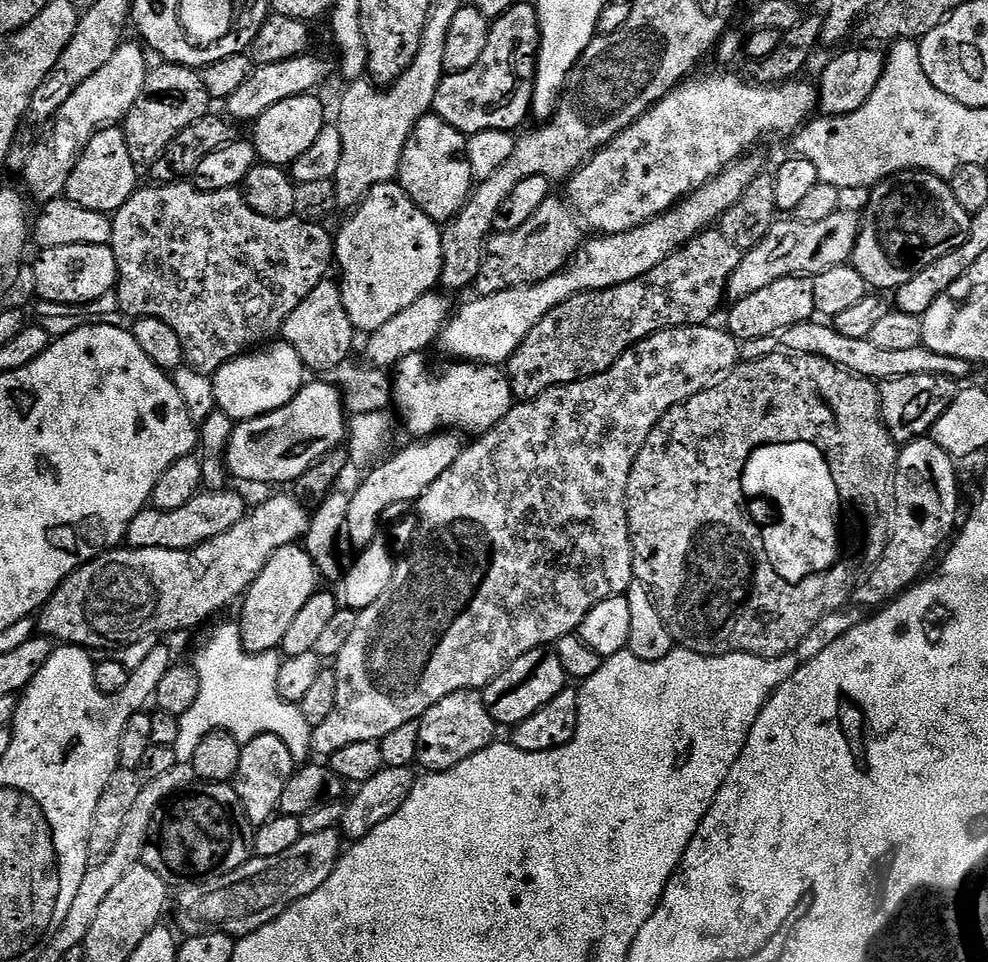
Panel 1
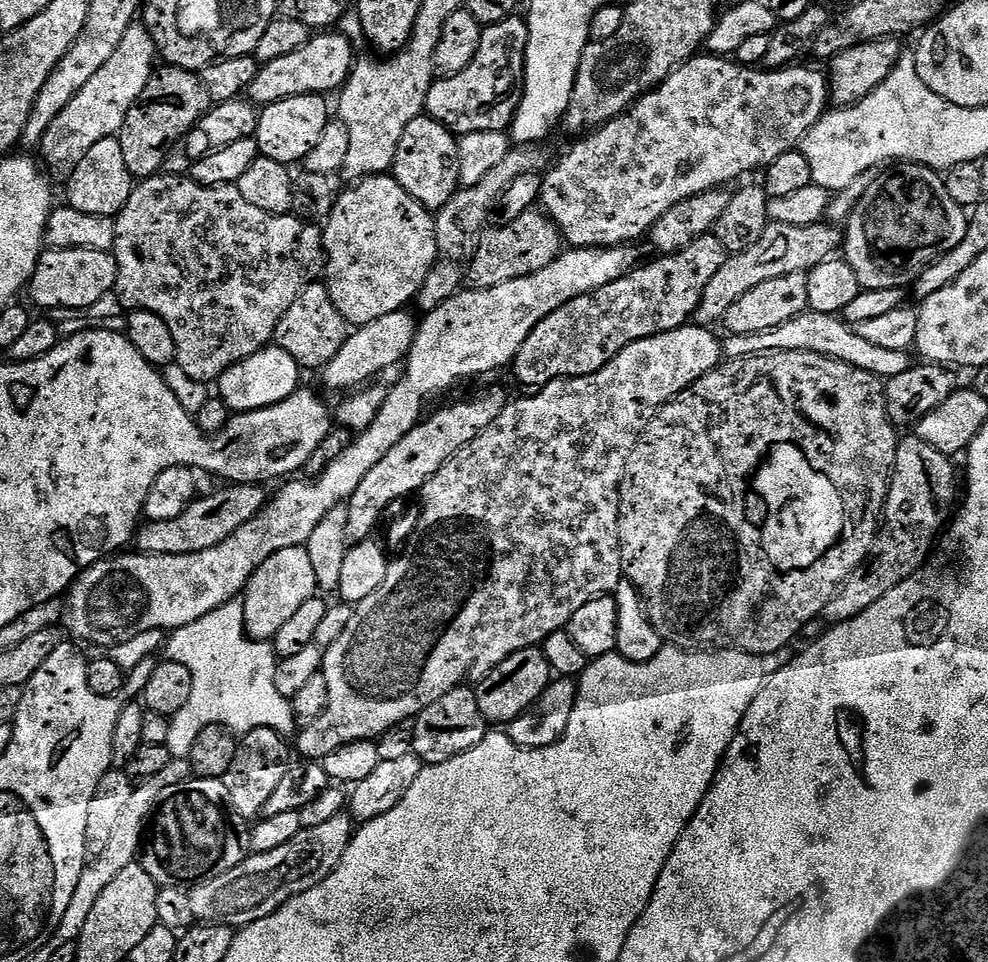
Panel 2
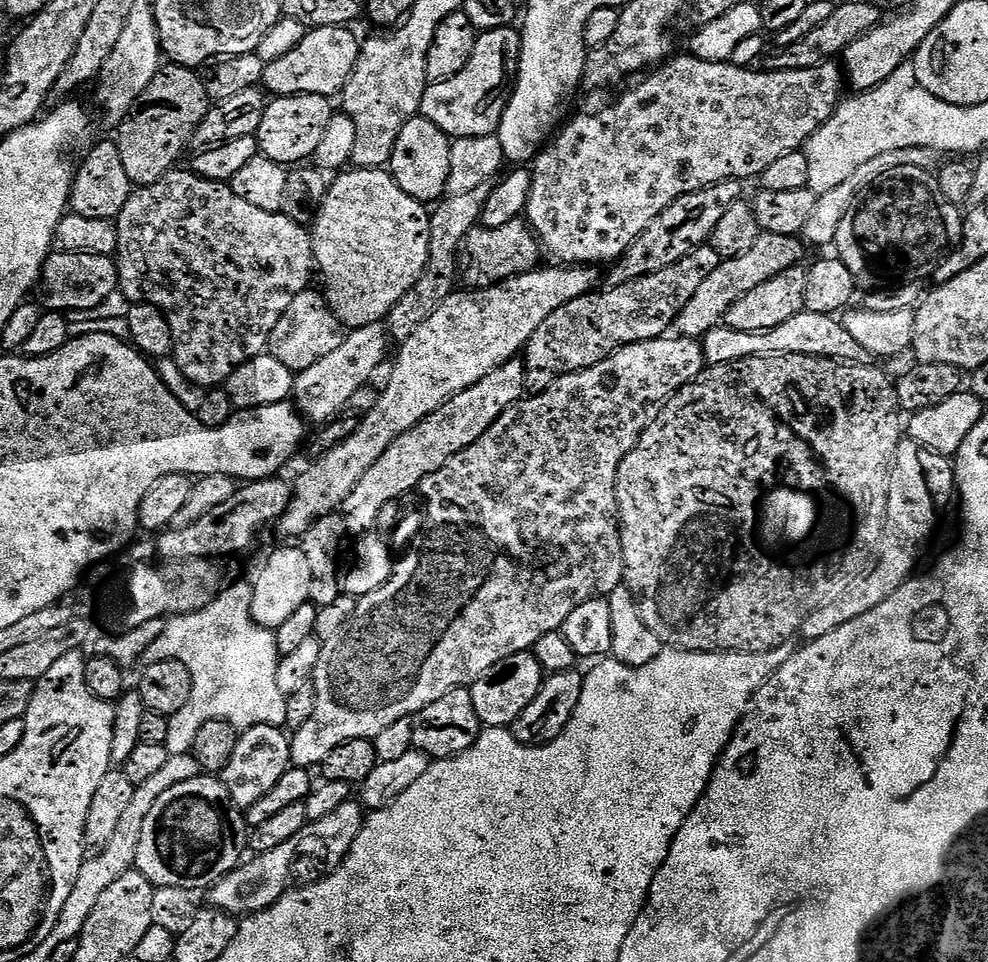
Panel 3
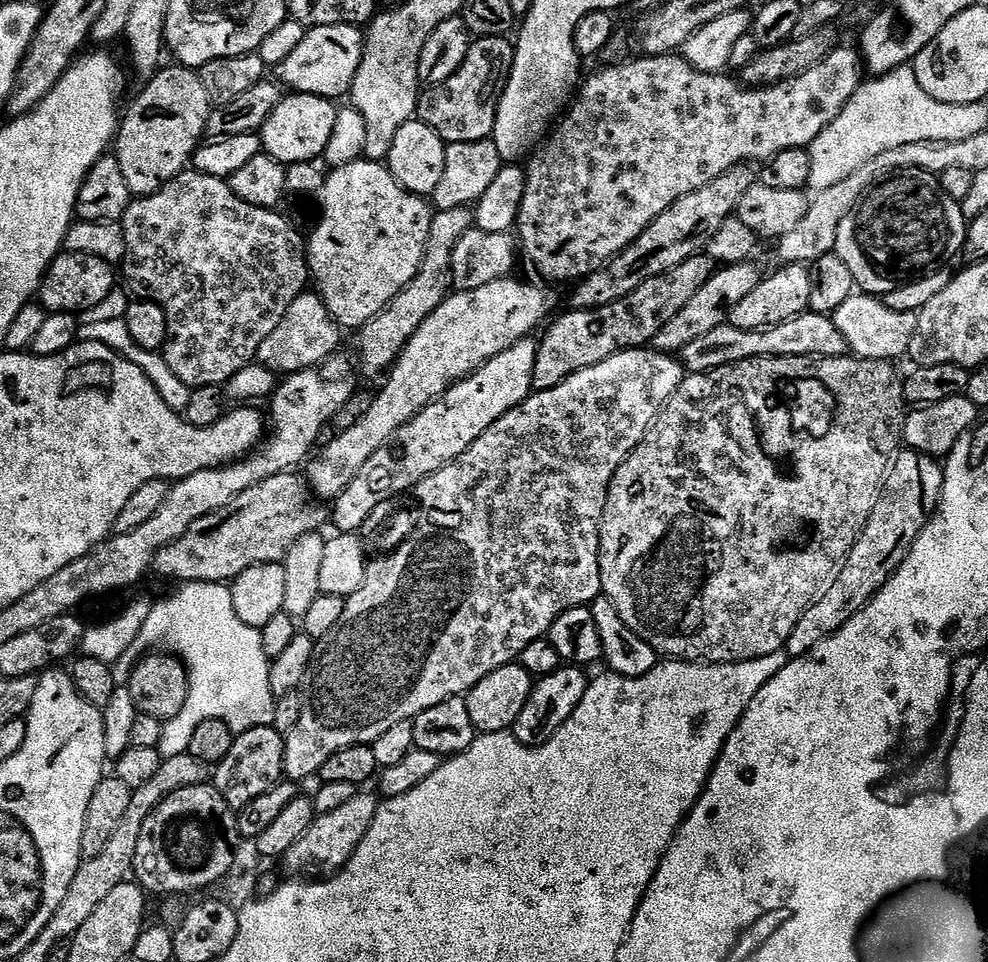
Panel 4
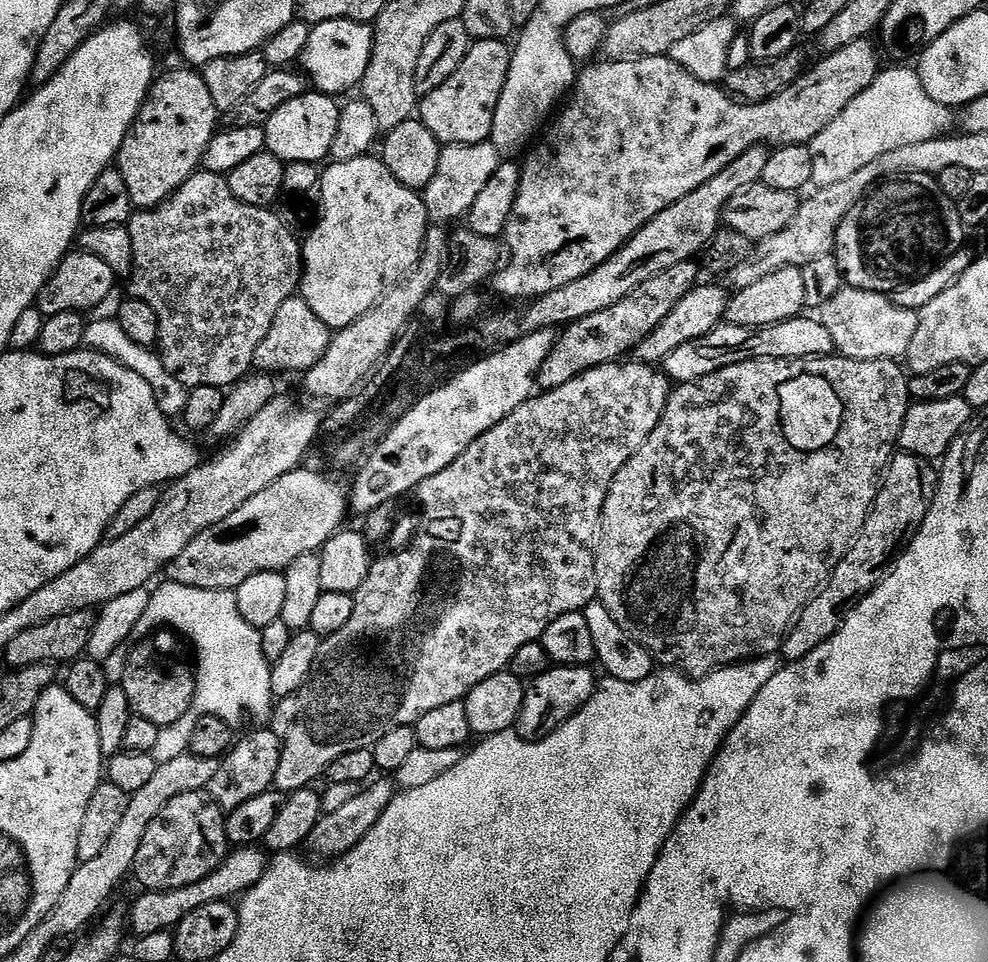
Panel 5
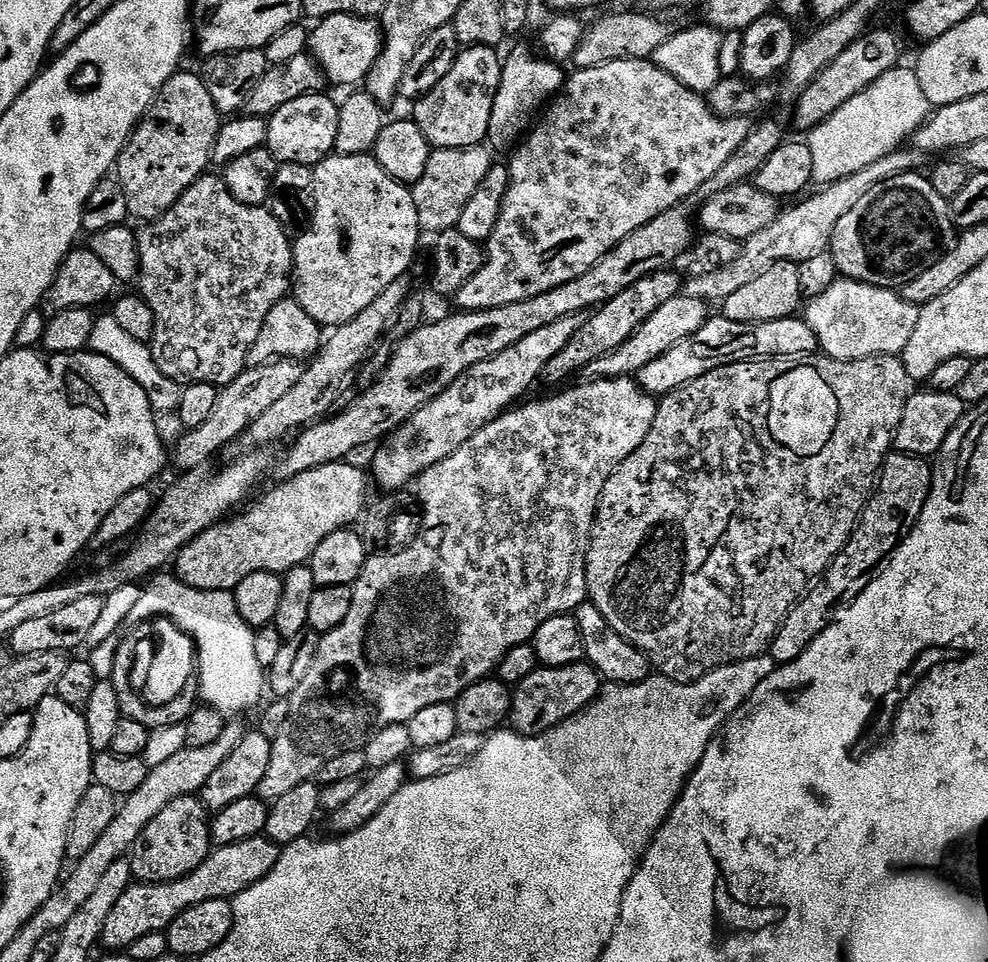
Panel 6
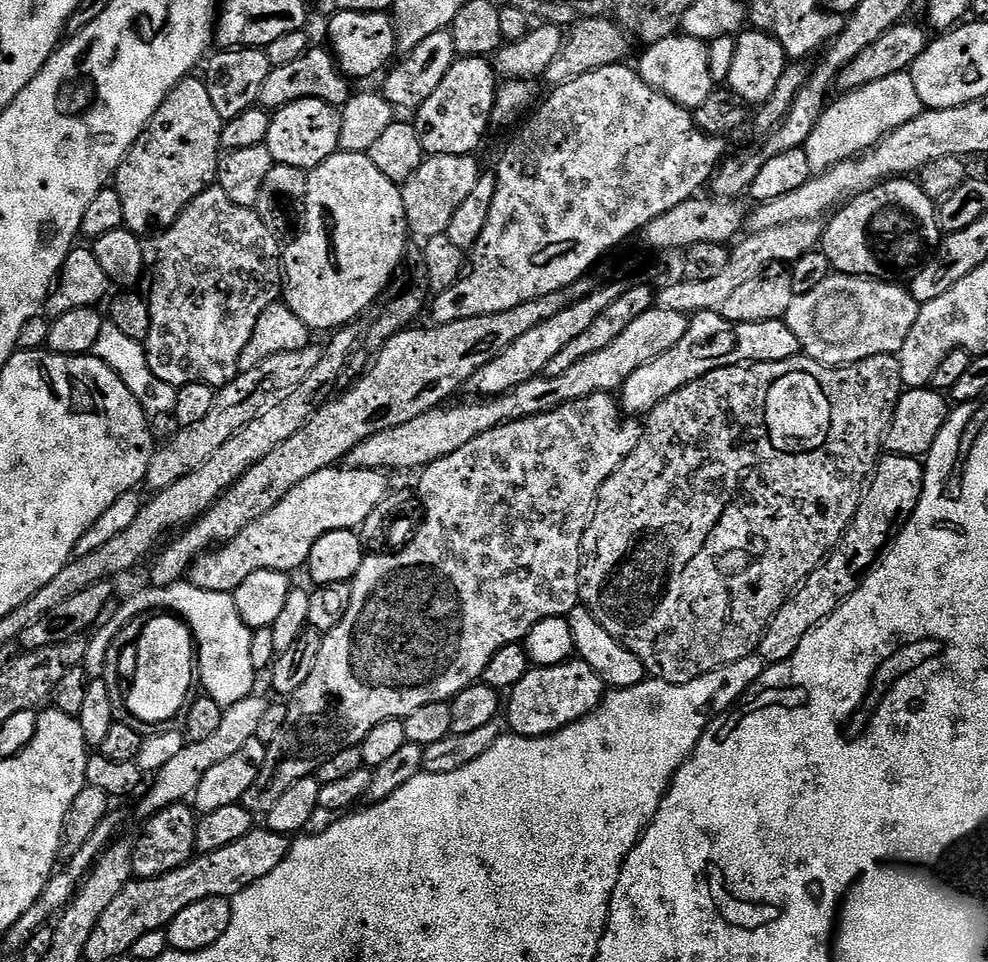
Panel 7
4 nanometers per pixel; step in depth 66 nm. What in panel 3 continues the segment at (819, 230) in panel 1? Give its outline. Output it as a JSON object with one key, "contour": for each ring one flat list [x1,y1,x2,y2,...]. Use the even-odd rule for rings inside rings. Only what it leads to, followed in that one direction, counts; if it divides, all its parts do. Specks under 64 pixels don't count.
{"contour":[[761,232,758,242,754,242,754,250,749,250,748,253,733,260,720,261,714,274,710,274,710,278,702,282,702,286,698,288,698,294,694,294,694,298,680,312,674,325,675,331,680,331,677,333,684,338,702,338,710,330,721,327,730,306,734,306,734,302,750,294,754,286,762,286,762,282,797,267,804,256,803,247,805,248,805,245,795,236]]}

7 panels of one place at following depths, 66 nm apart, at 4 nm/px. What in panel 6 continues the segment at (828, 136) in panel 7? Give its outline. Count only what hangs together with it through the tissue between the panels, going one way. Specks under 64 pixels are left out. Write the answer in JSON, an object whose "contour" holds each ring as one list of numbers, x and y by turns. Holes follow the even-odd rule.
{"contour":[[897,66,891,68,878,82,871,84,862,94,850,98,846,106,834,110,826,122,822,122,817,128,811,129,807,133,806,142,810,146,810,154,814,154,814,174,813,181,817,185,827,186,845,180,848,176,858,174,858,170,866,170,874,162,886,158,891,152,903,149,904,144,915,137,917,130,927,122,928,117,934,111,934,105,926,98,922,86,918,82,915,71,911,67]]}

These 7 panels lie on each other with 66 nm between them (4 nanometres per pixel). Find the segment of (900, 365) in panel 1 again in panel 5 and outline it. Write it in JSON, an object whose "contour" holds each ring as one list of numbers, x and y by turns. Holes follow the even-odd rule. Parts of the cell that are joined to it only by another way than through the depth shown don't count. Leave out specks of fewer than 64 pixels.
{"contour":[[801,314,786,322,761,328,747,328,721,322,714,330,710,330,710,334,702,338,694,338,694,342,686,342,686,346,678,346,674,354,664,359,662,368,669,381,681,385,694,382,698,378,706,378,706,374,714,374,726,366,734,366,738,362,747,360,810,359,831,356,833,352,834,345,830,338,830,330,826,330,823,319,811,320,808,314]]}

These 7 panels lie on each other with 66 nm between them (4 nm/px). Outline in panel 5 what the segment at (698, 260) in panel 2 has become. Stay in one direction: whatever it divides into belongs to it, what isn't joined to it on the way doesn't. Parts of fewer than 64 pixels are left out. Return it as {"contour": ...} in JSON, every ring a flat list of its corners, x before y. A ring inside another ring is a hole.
{"contour":[[679,264,643,284,634,290,618,306,610,306,610,310,602,310,599,314,590,314,590,318,582,318,578,322,568,325,557,335,556,345,550,350,546,362,542,362,542,370,536,376,536,383,541,389,566,386,583,372,597,368,600,364,615,364,621,358,631,353,635,348,652,333,686,298,697,283,696,272,688,264]]}

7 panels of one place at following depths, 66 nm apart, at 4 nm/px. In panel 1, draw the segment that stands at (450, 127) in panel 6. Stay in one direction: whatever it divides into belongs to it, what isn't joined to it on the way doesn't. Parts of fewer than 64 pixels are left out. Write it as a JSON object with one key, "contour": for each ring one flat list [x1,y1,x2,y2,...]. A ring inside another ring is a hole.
{"contour":[[517,2,491,21,486,48,478,62,469,69,445,75,432,103,435,115,465,134,482,131,511,133,524,119,529,119,539,53,540,19,536,5]]}

